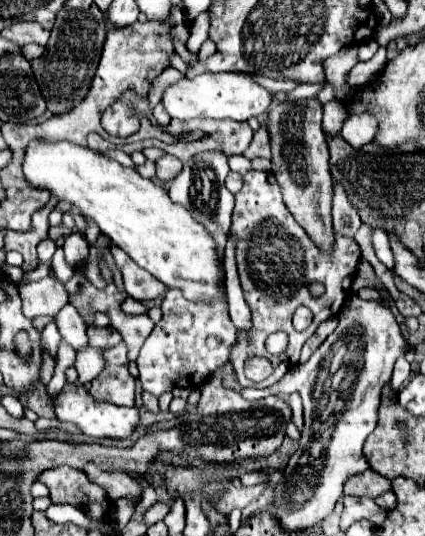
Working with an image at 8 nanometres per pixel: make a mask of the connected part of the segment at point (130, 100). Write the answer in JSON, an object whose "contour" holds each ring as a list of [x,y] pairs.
{"contour":[[[126,92],[102,115],[102,127],[116,137],[130,137],[140,129],[140,117],[150,115],[148,101]]]}

